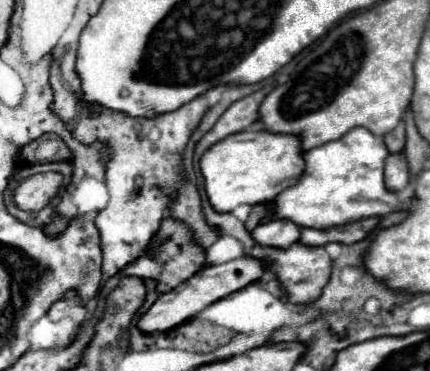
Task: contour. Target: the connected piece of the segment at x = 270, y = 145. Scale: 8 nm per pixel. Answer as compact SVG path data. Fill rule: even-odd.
M245 129L209 147L201 155L199 167L211 207L217 213L231 213L239 205L269 201L273 193L285 189L297 177L297 169L301 169L301 149L297 149L293 137L273 137L273 133L265 133L263 129Z

